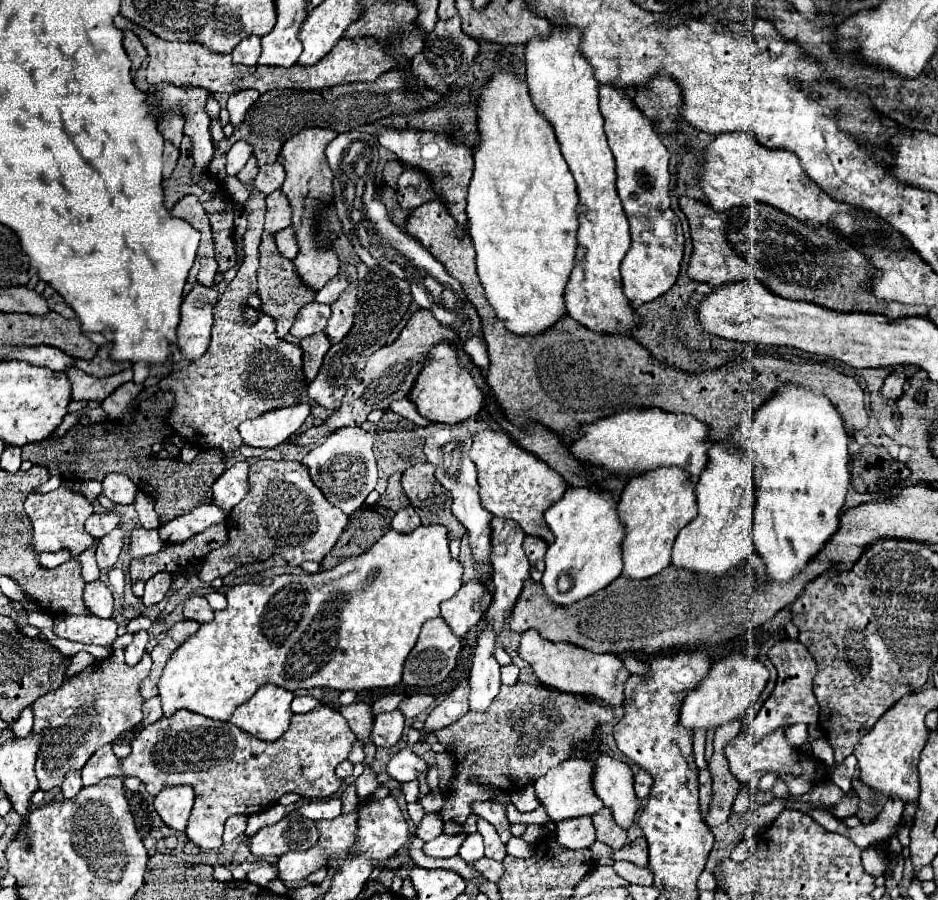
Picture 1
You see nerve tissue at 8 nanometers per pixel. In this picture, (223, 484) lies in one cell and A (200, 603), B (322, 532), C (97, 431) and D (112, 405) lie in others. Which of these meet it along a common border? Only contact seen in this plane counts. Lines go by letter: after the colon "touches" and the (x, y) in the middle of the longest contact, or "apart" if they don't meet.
A: apart
B: touches (248, 490)
C: touches (213, 482)
D: apart

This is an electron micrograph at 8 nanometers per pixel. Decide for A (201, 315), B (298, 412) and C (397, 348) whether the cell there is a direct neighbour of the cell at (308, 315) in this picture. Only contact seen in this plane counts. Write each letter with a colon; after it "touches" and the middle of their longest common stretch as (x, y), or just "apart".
A: apart
B: apart
C: apart

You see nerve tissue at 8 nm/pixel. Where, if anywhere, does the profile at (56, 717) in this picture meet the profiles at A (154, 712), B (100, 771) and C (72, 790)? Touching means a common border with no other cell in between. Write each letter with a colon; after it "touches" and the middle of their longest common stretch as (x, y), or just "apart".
A: touches (142, 710)
B: touches (93, 754)
C: touches (65, 775)

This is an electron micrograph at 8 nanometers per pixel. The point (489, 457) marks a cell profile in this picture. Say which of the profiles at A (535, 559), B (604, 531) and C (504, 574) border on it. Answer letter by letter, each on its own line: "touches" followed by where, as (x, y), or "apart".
A: touches (539, 538)
B: touches (545, 519)
C: touches (512, 521)

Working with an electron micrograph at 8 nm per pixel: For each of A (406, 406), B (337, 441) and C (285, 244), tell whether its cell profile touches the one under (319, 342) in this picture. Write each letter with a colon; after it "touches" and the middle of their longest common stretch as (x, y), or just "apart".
A: apart
B: apart
C: apart

